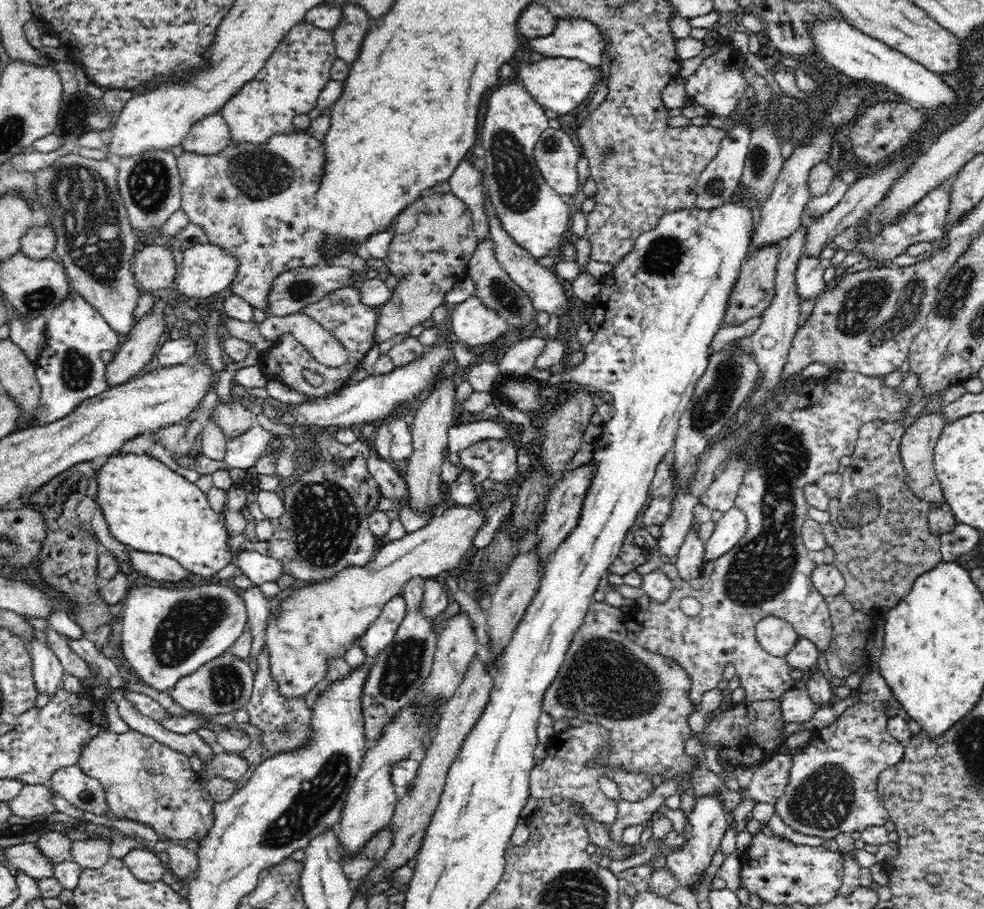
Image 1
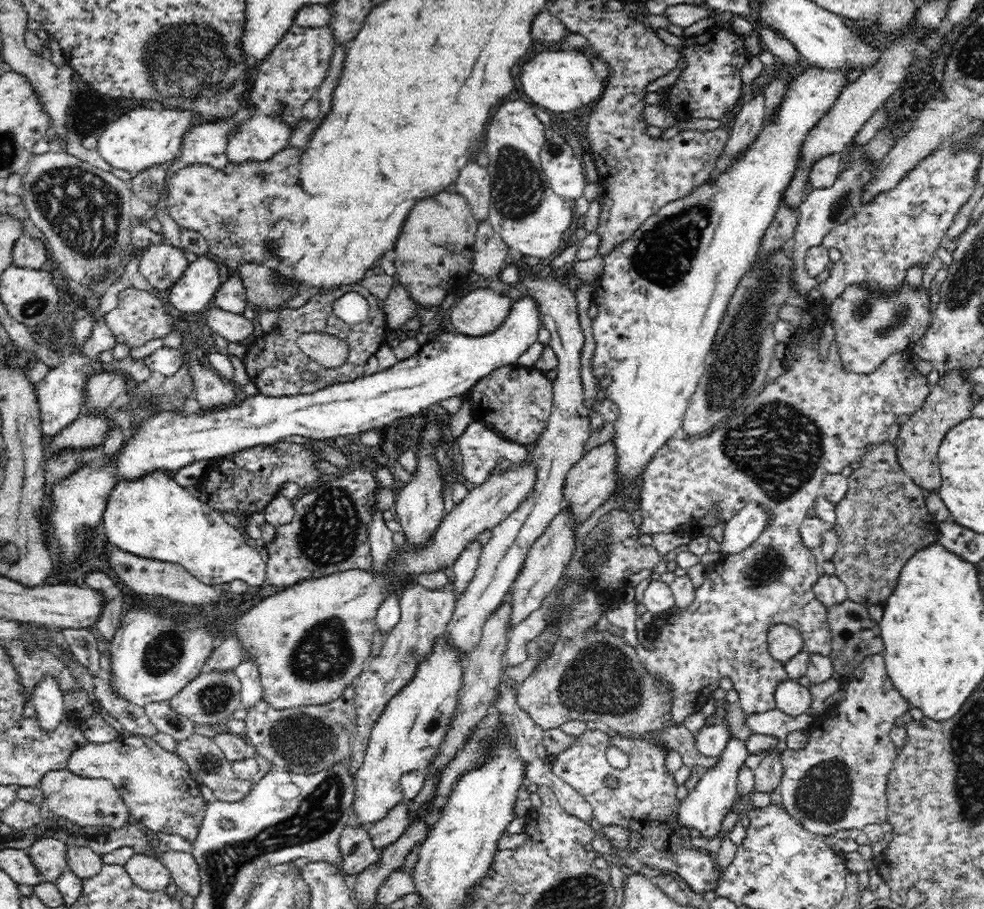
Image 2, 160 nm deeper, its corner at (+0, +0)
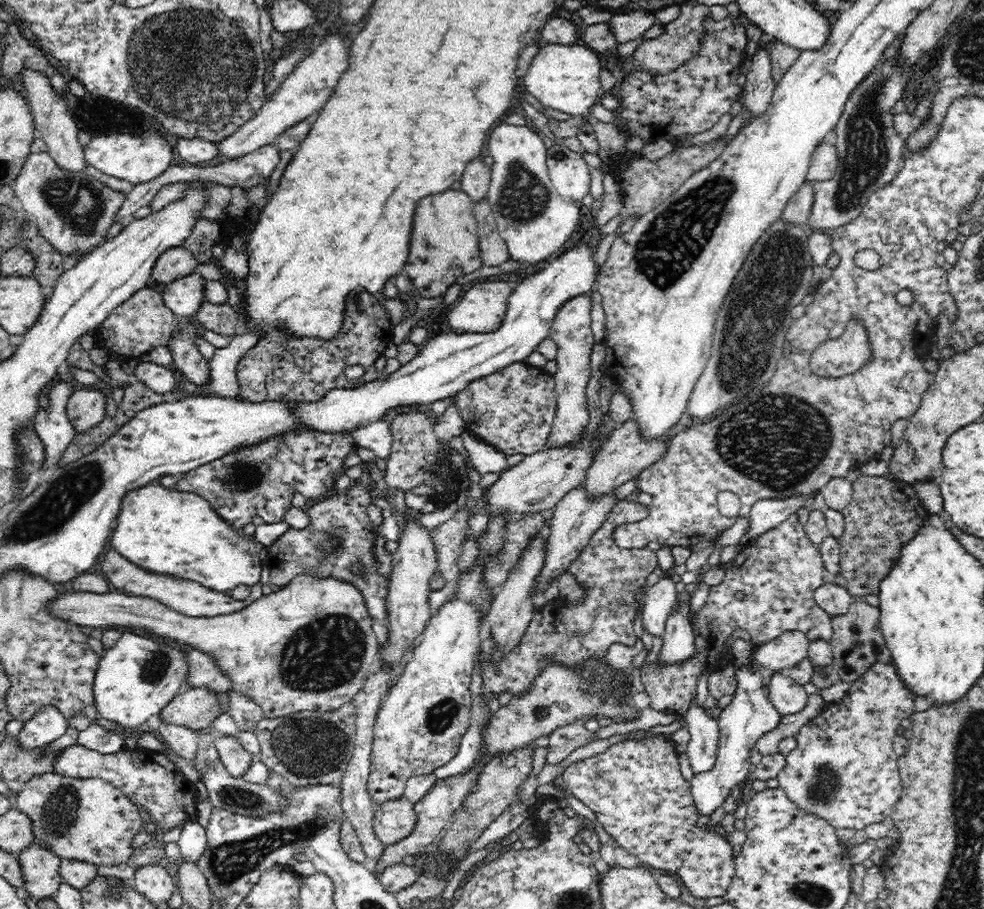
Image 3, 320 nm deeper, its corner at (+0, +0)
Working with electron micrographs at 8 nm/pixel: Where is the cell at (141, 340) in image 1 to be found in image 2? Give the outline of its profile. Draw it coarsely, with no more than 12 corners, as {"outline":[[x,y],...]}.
{"outline":[[102,370],[88,381],[83,408],[108,407],[130,380],[120,371]]}

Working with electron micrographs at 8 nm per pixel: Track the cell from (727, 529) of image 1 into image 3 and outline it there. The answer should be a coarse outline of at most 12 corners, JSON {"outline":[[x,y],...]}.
{"outline":[[814,496],[762,499],[751,508],[746,544],[785,522]]}

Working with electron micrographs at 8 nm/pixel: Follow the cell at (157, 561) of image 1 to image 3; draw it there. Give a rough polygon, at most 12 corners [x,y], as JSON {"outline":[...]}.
{"outline":[[112,550],[103,576],[130,595],[193,617],[232,614],[259,599],[238,600],[197,582],[148,572]]}

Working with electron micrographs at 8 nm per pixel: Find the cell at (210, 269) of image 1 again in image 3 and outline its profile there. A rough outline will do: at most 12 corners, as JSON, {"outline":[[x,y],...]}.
{"outline":[[198,272],[165,286],[164,305],[178,318],[194,319],[207,282]]}

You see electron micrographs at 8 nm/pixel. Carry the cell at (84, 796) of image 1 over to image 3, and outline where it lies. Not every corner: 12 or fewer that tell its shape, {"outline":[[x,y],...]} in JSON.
{"outline":[[35,774],[14,807],[60,859],[120,865],[140,807],[100,778]]}

